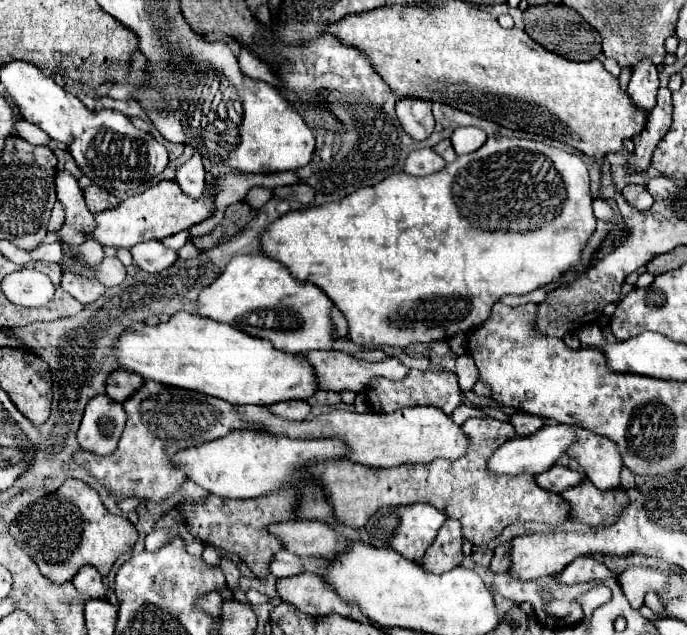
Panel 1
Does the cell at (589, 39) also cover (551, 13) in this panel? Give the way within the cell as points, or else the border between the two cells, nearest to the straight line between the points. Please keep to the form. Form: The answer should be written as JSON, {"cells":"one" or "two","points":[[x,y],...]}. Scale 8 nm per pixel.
{"cells":"one","points":[[570,27]]}

